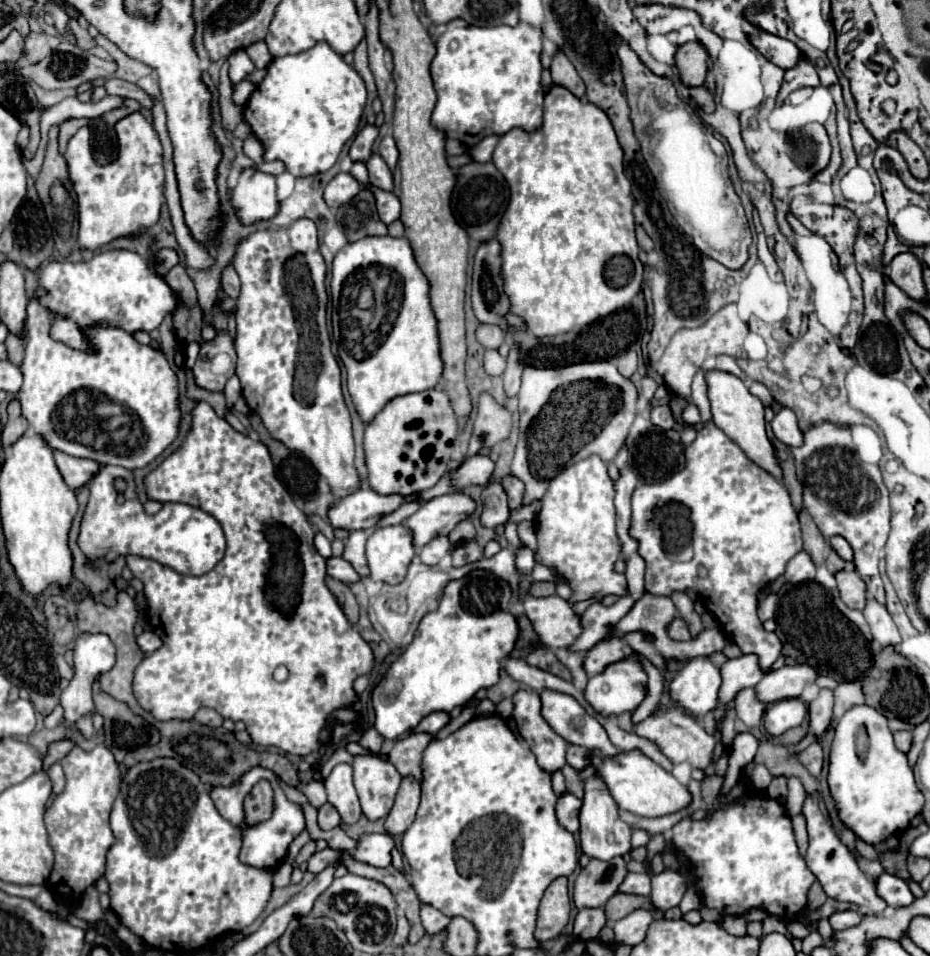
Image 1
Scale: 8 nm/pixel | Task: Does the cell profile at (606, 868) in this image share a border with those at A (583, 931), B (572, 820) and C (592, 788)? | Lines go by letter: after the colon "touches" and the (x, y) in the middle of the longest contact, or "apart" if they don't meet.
A: touches (591, 907)
B: apart
C: touches (604, 860)

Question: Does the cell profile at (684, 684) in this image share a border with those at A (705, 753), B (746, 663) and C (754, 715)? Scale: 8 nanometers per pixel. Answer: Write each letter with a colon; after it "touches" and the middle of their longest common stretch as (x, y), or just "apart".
A: touches (682, 710)
B: touches (718, 689)
C: apart

